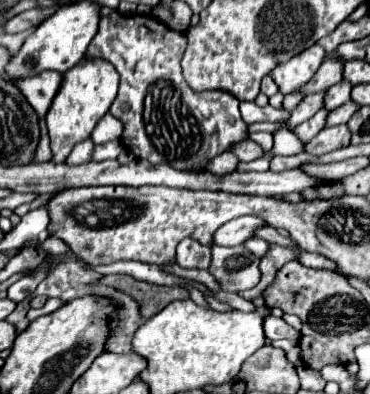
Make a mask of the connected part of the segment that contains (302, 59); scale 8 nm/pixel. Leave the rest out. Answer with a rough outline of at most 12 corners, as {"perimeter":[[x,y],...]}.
{"perimeter":[[318,44],[272,70],[278,90],[300,90],[320,68]]}

